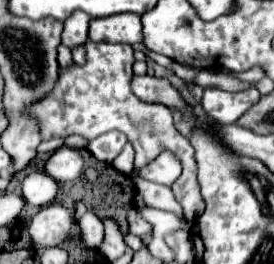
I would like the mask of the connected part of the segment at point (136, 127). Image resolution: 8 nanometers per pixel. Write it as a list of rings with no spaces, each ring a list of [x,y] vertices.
[[[87,42],[87,64],[73,64],[69,70],[59,74],[59,82],[53,92],[37,102],[31,110],[33,118],[41,124],[43,140],[49,138],[65,138],[71,134],[79,134],[83,138],[97,138],[109,130],[121,130],[127,134],[135,148],[135,162],[139,168],[145,168],[163,148],[169,148],[177,154],[183,164],[183,174],[173,184],[173,194],[177,202],[183,206],[185,218],[195,220],[205,210],[205,202],[201,198],[201,186],[197,186],[197,162],[195,150],[189,140],[177,132],[173,126],[171,110],[163,104],[147,104],[141,102],[131,90],[133,78],[133,46],[129,44],[107,44],[107,42]]]

